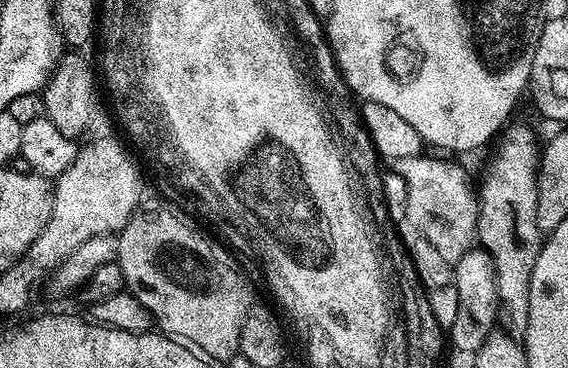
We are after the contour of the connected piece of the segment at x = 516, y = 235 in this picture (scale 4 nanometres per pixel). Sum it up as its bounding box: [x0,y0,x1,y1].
[475,124,545,332]

